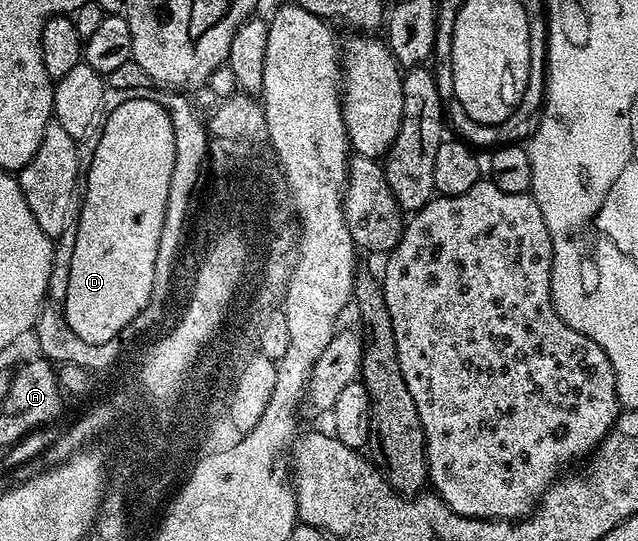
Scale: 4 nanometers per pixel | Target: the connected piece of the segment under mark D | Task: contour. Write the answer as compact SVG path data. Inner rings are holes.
M146 98L128 100L117 108L111 109L103 117L103 128L100 131L97 148L94 150L93 161L86 173L86 183L82 193L84 204L81 206L80 216L77 220L77 241L70 249L70 276L66 286L64 314L70 326L71 335L81 340L81 345L90 343L110 343L117 339L119 332L129 327L141 311L149 307L152 300L152 287L154 286L154 266L158 262L158 242L162 238L162 222L166 216L166 198L170 194L170 178L174 174L176 165L176 147L174 146L174 126L170 122L170 114L156 101Z

